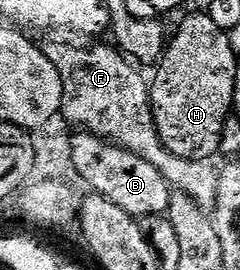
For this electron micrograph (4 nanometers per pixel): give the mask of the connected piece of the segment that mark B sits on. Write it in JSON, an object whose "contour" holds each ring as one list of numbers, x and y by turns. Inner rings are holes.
{"contour":[[76,133,71,143,76,175,80,179,83,177,88,191,105,196,105,200,117,204,117,208,125,208,125,212,129,212,137,220,158,214,166,215,173,188,165,180,165,176,161,176,161,172,153,168,153,164,149,164,149,160,141,160,141,156,122,150,96,134]]}

